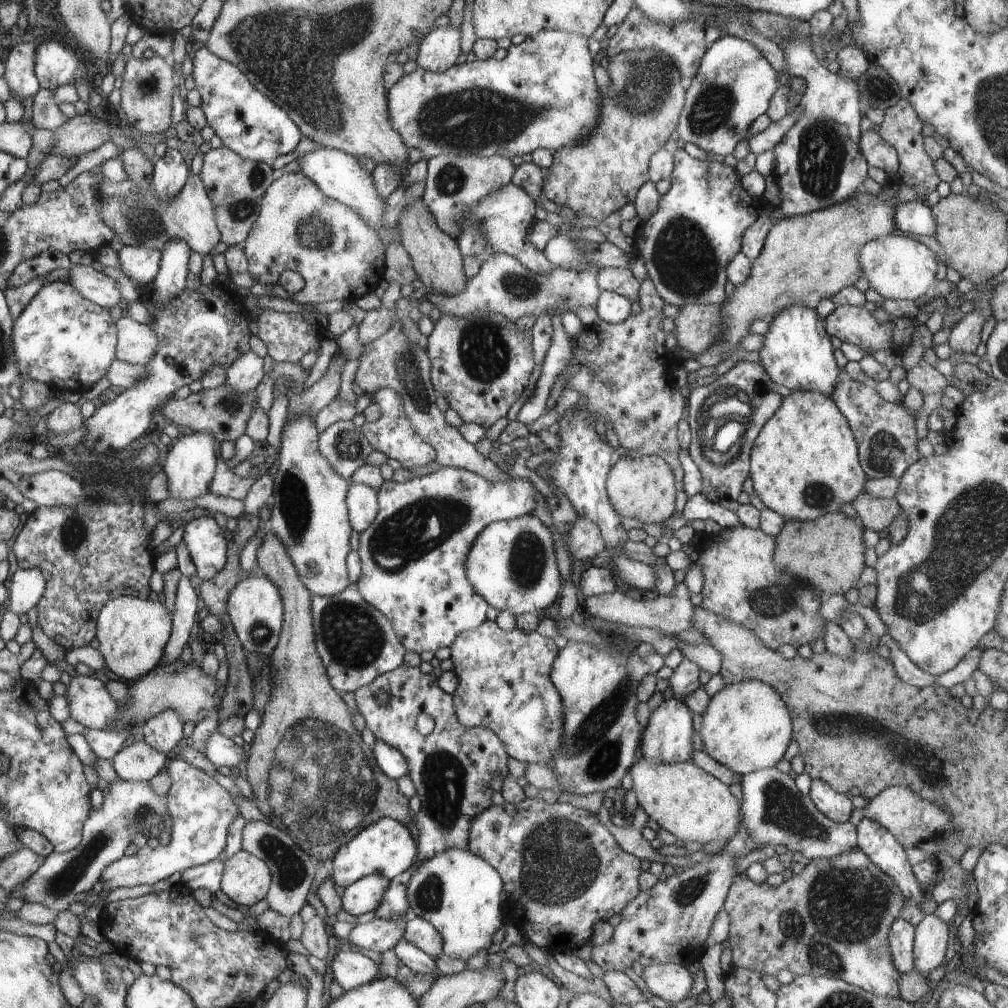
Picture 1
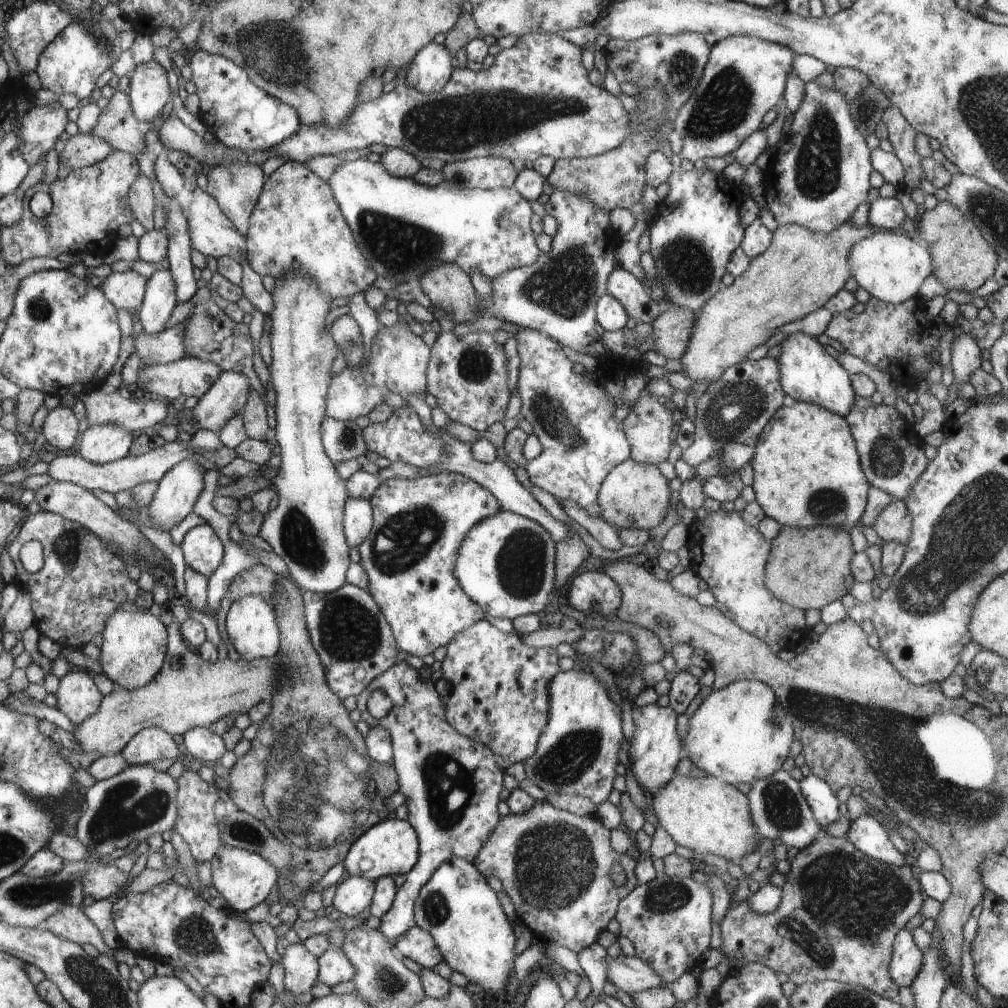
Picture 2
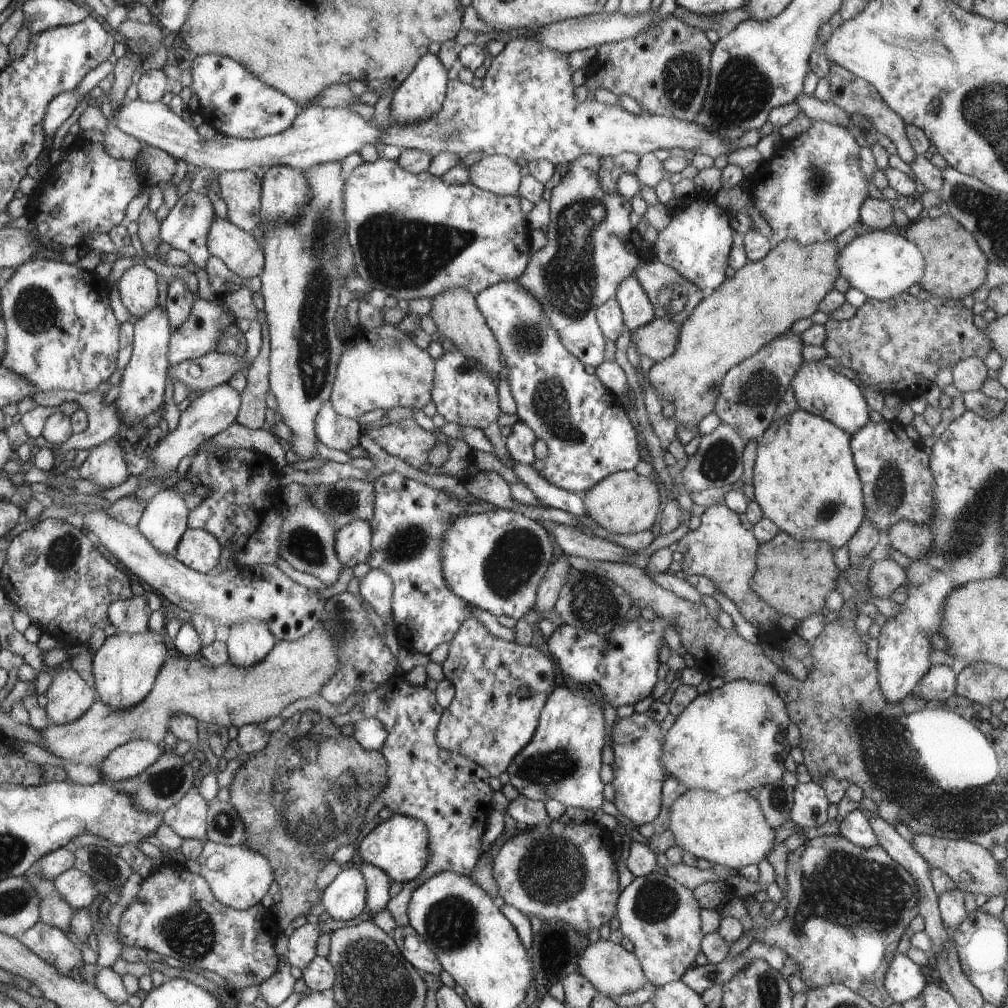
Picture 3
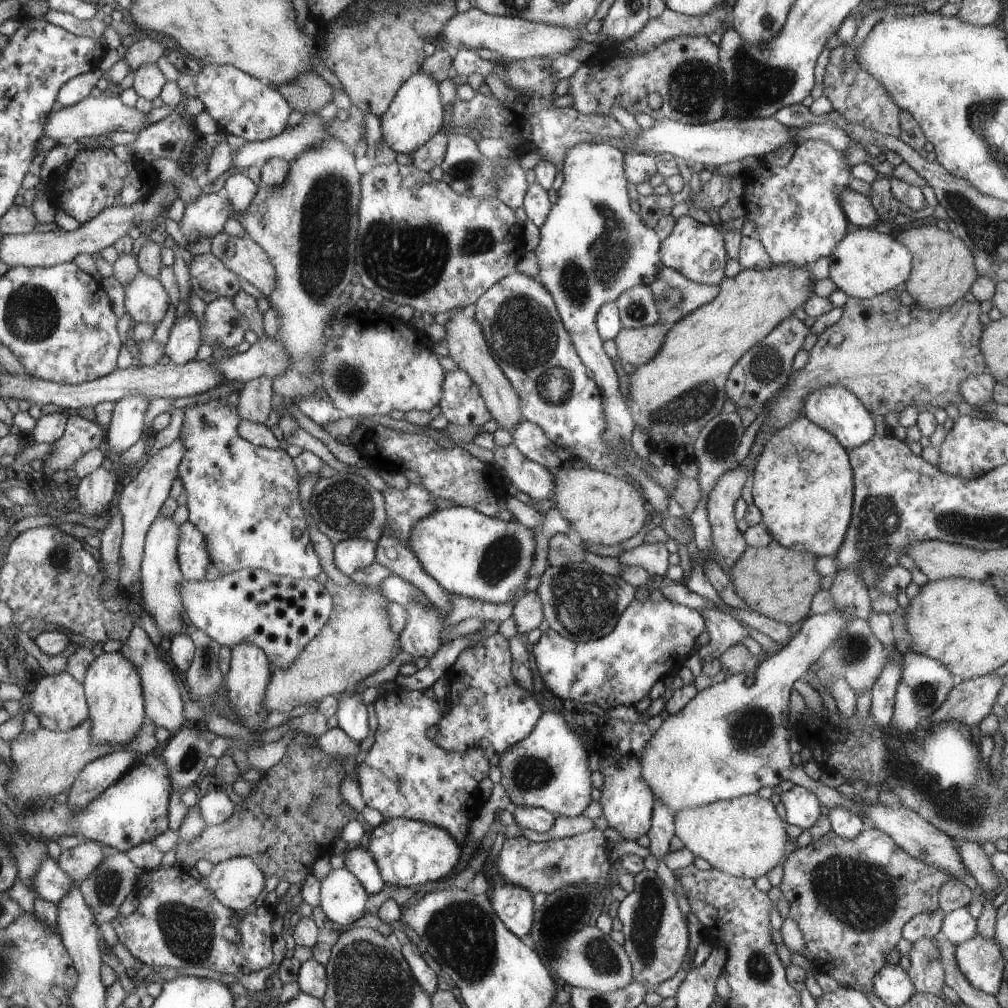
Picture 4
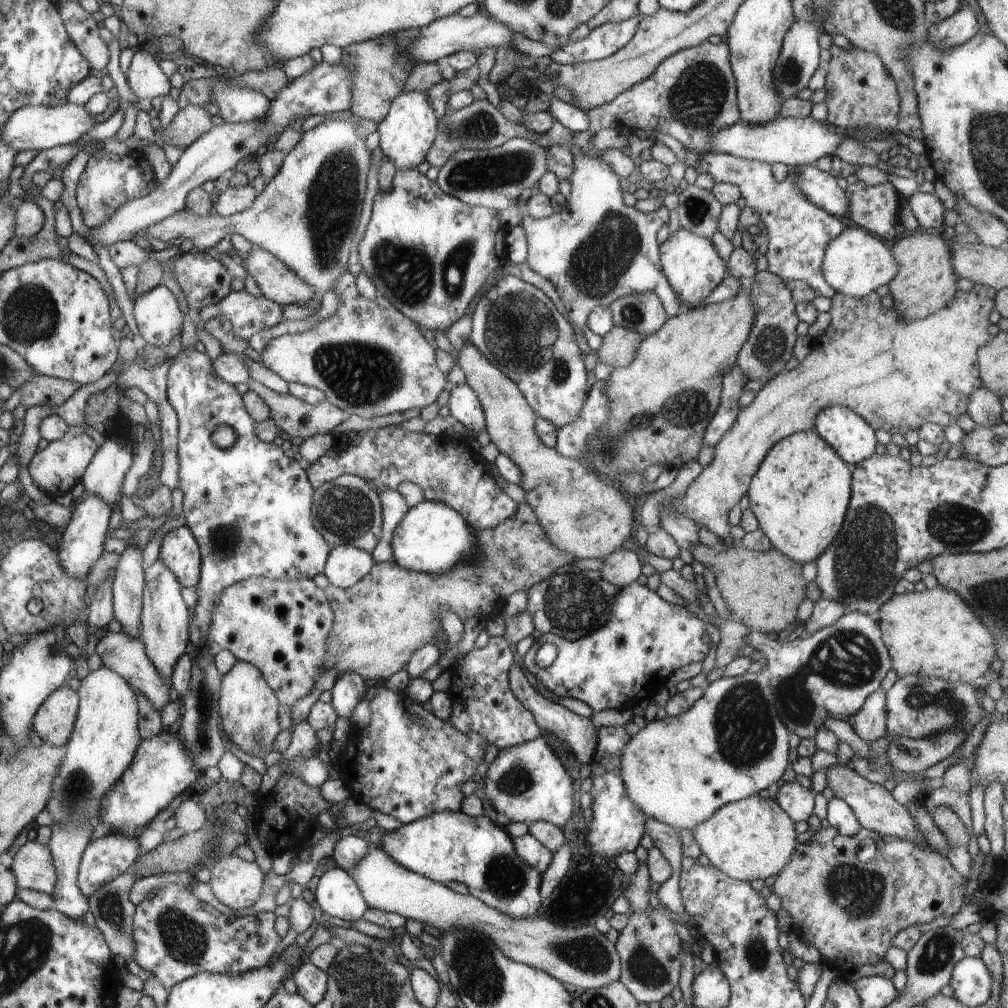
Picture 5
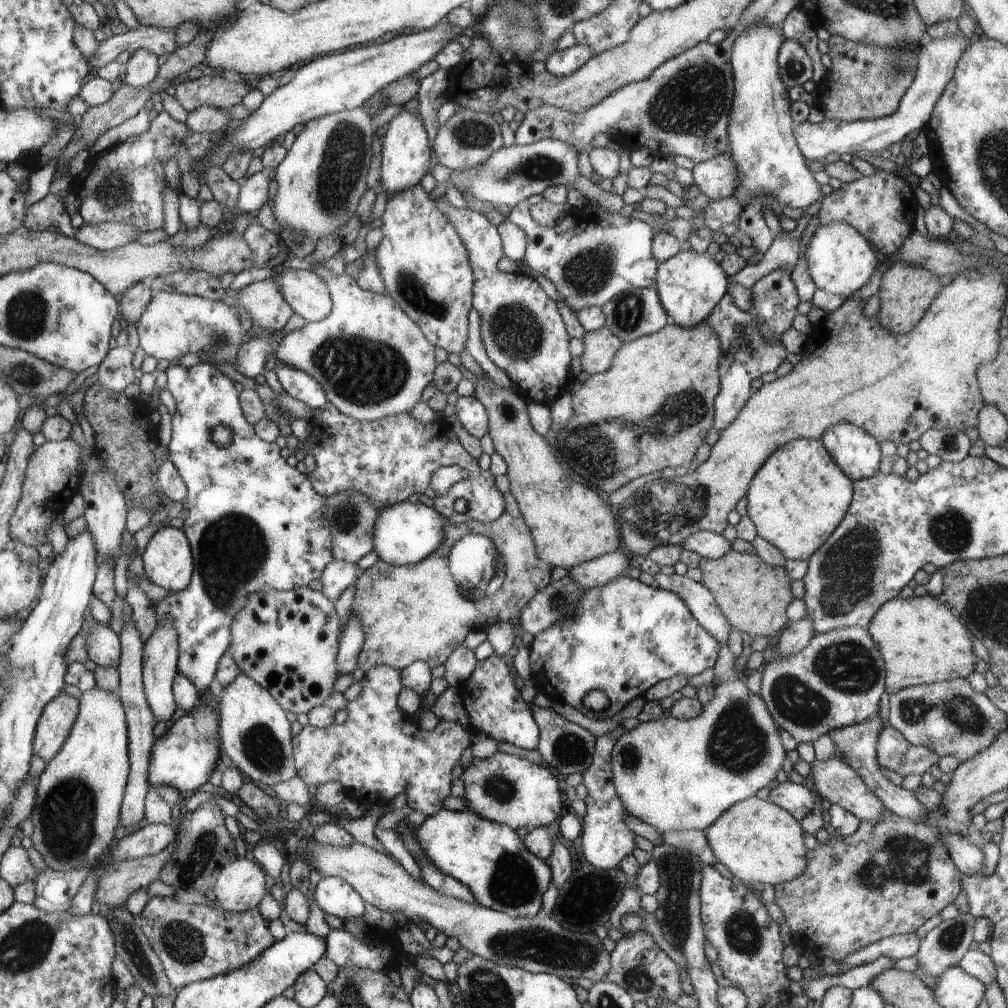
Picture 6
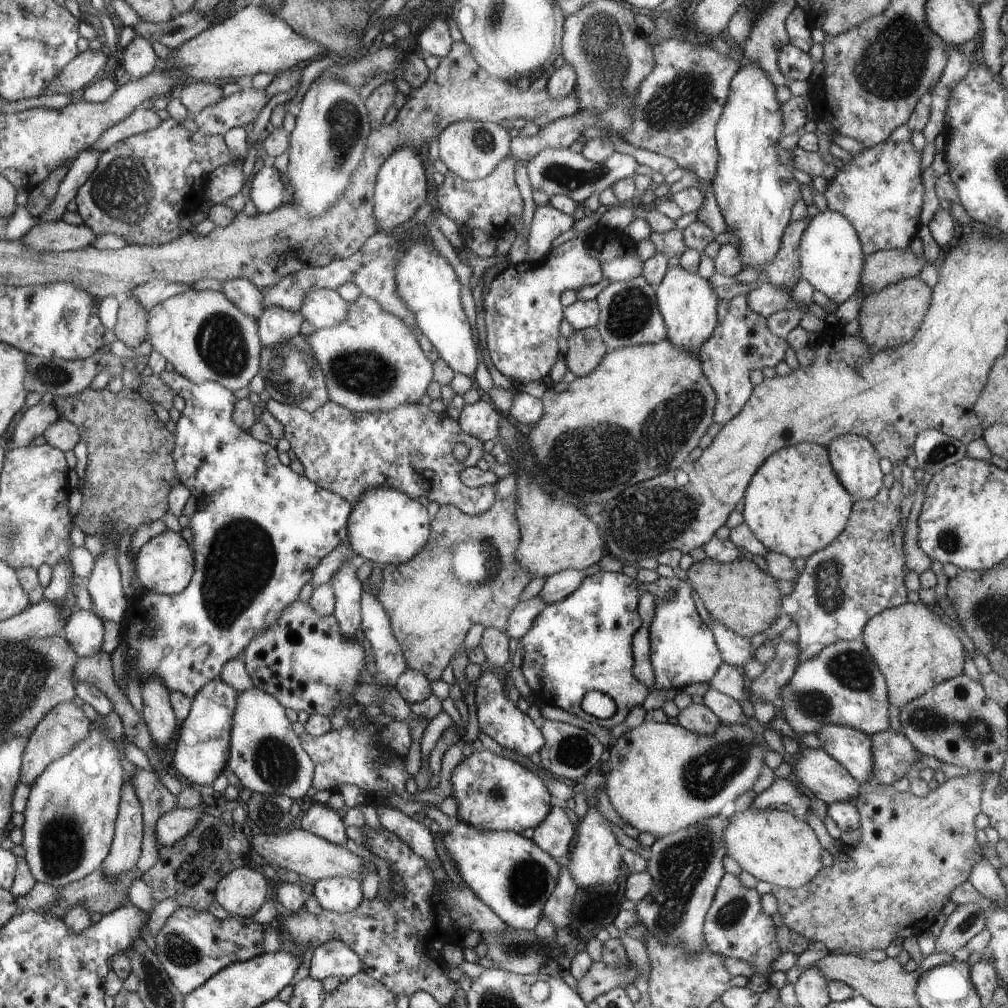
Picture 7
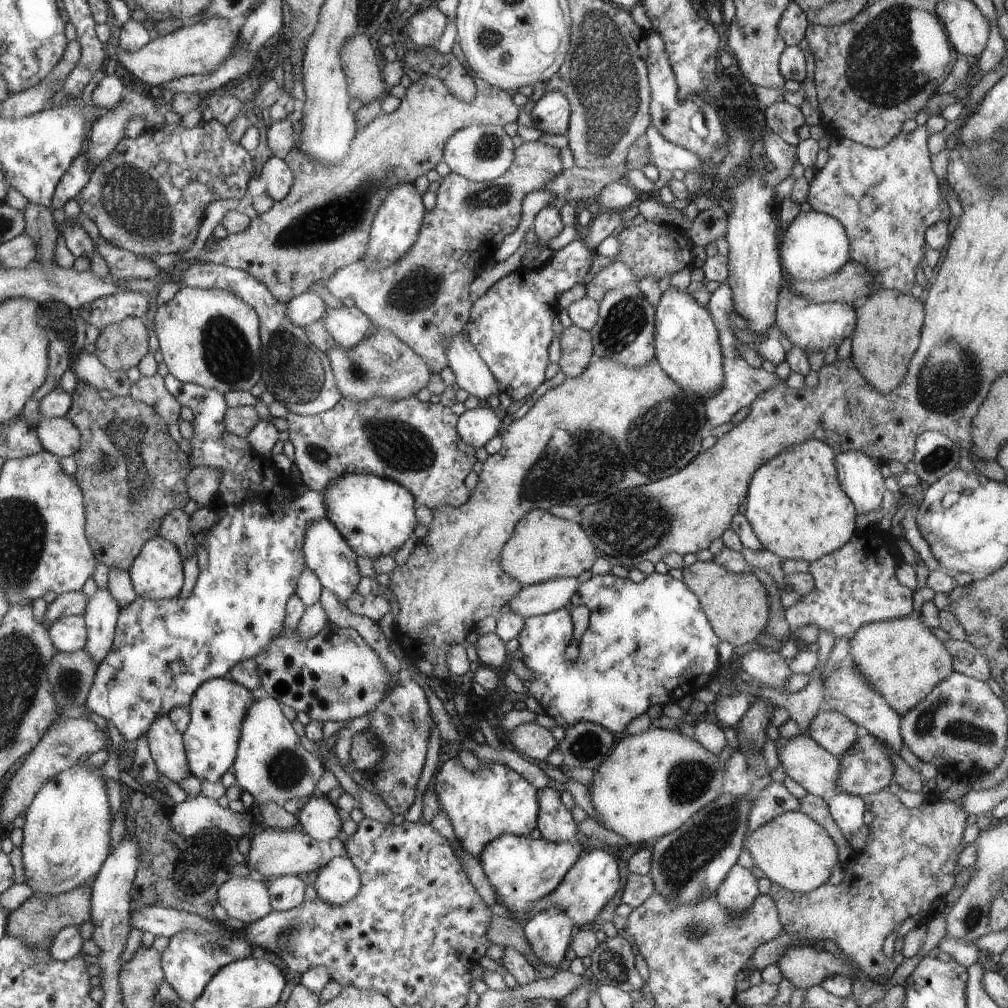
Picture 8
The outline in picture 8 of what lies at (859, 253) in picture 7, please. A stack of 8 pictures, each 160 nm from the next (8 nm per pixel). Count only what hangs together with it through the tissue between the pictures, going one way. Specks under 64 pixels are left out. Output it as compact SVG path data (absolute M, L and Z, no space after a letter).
M804 209L787 226L782 234L780 228L780 260L786 272L795 279L817 281L828 279L850 262L850 241L842 223L826 213Z

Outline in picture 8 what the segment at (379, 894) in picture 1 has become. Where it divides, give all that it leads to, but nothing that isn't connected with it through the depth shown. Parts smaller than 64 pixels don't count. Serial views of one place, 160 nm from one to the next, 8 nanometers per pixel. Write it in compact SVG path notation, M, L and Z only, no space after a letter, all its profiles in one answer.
M339 855L322 866L313 885L318 897L333 905L341 905L360 892L361 873L349 856Z

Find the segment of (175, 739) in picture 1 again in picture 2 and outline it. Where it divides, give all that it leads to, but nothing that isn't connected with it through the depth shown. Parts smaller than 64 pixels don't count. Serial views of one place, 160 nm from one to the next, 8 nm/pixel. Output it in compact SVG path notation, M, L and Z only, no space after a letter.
M148 727L134 735L122 751L123 759L131 766L154 765L165 758L181 757L182 746L176 745L172 734L164 729Z

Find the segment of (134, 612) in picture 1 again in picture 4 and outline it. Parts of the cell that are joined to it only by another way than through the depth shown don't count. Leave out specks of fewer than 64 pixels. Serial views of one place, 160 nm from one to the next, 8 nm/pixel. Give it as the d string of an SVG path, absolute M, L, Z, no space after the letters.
M104 652L92 662L85 680L89 720L93 721L94 744L133 743L145 725L145 686L141 669L122 652Z

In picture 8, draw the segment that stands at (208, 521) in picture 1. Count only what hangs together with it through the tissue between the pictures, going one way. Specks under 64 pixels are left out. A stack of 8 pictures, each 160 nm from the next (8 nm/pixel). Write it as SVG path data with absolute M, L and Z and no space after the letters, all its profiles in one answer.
M158 535L146 542L141 554L133 560L127 573L130 575L132 586L138 597L152 600L173 599L180 596L185 579L183 556L172 541Z

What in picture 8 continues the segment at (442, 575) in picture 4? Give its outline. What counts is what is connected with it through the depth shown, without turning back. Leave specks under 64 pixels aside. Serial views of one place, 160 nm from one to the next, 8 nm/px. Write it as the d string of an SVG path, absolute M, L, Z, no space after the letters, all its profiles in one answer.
M345 472L320 494L325 496L329 521L338 529L344 540L358 556L366 556L373 561L380 556L394 555L410 538L414 526L418 524L414 516L416 497L397 481L376 475Z

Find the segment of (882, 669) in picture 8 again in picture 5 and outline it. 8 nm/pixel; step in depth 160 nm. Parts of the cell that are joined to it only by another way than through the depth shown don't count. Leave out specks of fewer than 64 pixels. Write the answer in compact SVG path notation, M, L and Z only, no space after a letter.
M940 585L921 592L895 594L881 606L878 624L881 628L883 643L891 655L892 668L898 679L908 675L918 675L974 685L978 683L978 680L982 680L992 660L997 658L997 646L993 633L983 625L983 622L980 622L979 617L960 595Z

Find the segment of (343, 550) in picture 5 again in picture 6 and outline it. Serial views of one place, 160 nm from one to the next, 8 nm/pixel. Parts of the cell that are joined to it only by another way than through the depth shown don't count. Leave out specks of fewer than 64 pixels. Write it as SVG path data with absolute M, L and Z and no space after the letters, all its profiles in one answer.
M333 559L325 568L320 578L322 582L321 593L324 593L333 602L354 582L356 578L357 563L347 563Z

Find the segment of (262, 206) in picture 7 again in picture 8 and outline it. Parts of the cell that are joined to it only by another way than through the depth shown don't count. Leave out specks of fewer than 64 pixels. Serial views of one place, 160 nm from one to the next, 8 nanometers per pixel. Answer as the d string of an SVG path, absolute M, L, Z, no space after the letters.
M282 156L271 157L264 165L260 165L260 174L267 181L265 192L274 202L281 201L289 193L294 175Z

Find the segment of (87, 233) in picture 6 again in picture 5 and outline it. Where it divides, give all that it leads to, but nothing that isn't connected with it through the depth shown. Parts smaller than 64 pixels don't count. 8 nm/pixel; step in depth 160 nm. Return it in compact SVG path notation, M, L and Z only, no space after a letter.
M352 113L345 118L340 117L326 117L323 122L320 122L314 128L304 131L303 135L300 138L300 141L294 146L294 148L288 152L285 156L285 160L282 163L281 170L278 171L278 174L274 176L270 183L265 184L264 190L257 193L257 197L254 199L254 202L249 206L248 210L242 211L241 213L233 214L229 217L223 217L212 212L207 217L201 217L195 215L194 213L188 214L188 212L178 211L172 216L165 218L162 222L153 224L152 227L145 228L144 231L140 231L138 234L134 235L132 241L136 242L136 238L156 238L156 240L162 240L162 242L172 242L181 241L182 239L192 240L194 246L198 249L212 250L212 247L224 236L224 235L233 235L238 233L244 235L254 246L265 249L268 252L276 255L281 261L285 261L287 265L294 272L298 273L298 276L301 276L308 284L313 285L318 292L324 293L330 290L333 287L334 283L337 283L337 280L340 279L340 276L346 272L346 262L348 262L348 254L352 248L356 248L352 244L352 236L356 232L356 224L358 224L358 218L360 218L360 212L362 212L362 202L364 202L364 190L366 190L366 176L370 172L370 150L366 148L364 144L364 137L360 138L356 134L356 122L360 118Z

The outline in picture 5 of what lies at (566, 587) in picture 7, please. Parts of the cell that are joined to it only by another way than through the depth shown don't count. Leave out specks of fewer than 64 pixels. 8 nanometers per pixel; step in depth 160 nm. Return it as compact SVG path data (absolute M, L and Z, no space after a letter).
M618 549L603 560L602 567L597 571L606 582L621 589L636 581L640 576L641 562L636 551Z

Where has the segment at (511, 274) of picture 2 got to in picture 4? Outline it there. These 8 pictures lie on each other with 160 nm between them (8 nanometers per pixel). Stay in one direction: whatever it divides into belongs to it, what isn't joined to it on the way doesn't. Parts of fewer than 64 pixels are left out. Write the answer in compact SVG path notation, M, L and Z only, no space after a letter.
M582 142L570 148L565 156L562 168L564 184L558 190L556 206L540 230L540 242L534 251L538 264L538 280L552 294L556 302L557 312L569 332L569 336L576 346L581 360L589 366L594 374L594 381L601 388L601 394L606 404L606 416L609 417L609 430L605 432L606 440L614 444L614 448L622 448L624 444L631 446L631 436L634 430L634 420L629 406L624 402L622 386L615 364L609 354L605 352L605 341L602 340L597 328L597 314L607 303L615 302L630 288L648 286L652 280L658 279L664 262L661 261L661 243L654 230L642 222L639 214L632 210L630 196L628 196L625 176L625 154L618 148L607 144L590 144Z

